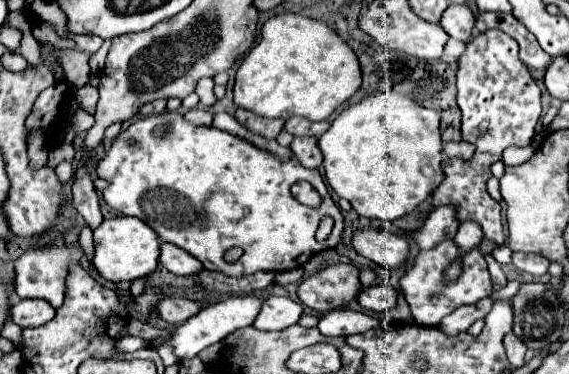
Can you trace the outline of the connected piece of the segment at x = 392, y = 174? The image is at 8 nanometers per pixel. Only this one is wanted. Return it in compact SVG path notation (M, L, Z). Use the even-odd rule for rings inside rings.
M379 92L345 108L333 120L331 128L319 138L319 148L323 152L325 176L333 192L339 198L349 200L359 216L371 220L377 218L391 222L403 214L413 212L443 180L439 114L395 92Z

